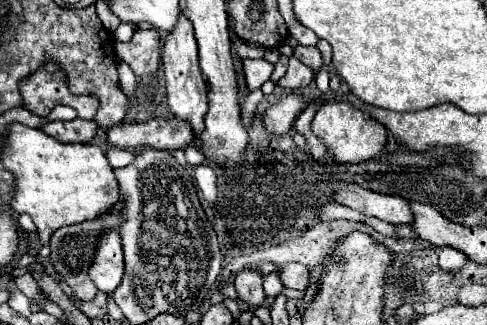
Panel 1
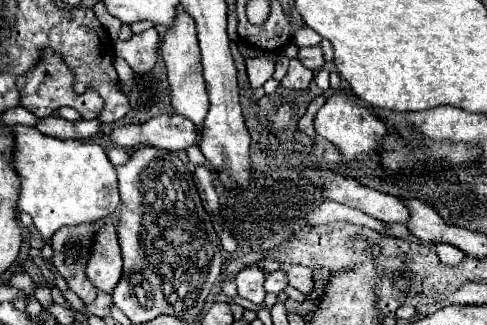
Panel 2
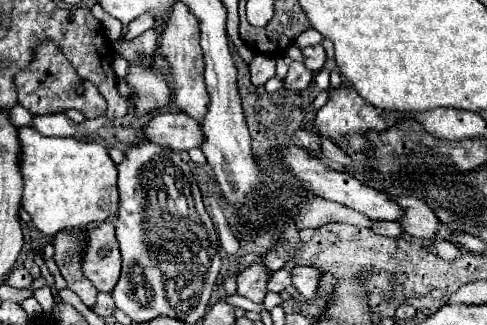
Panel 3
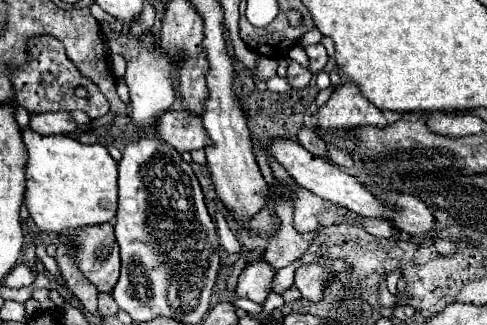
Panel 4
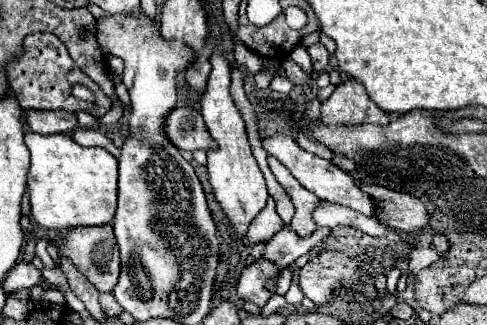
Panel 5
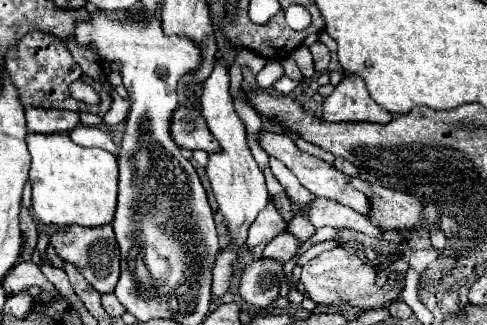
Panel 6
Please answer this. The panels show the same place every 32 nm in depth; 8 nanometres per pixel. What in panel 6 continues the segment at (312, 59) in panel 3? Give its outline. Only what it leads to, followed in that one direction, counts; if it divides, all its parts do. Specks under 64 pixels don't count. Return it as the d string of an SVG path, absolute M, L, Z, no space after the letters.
M316 42L316 44L310 46L310 52L312 52L312 58L314 58L316 72L326 72L326 68L330 64L330 52L328 52L328 48L322 42Z

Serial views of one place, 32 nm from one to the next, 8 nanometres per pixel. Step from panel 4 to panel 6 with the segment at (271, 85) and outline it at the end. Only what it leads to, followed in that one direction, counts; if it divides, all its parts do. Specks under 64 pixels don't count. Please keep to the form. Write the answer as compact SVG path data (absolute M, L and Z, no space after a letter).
M286 75L280 78L275 84L274 89L284 95L290 94L299 84L301 80L290 80Z

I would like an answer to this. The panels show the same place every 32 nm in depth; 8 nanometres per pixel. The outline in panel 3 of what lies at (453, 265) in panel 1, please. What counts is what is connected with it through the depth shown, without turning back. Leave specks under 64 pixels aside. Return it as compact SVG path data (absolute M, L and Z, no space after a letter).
M436 240L436 254L446 260L446 262L454 262L458 260L462 254L460 254L460 248L456 248L456 244L448 242L448 240Z

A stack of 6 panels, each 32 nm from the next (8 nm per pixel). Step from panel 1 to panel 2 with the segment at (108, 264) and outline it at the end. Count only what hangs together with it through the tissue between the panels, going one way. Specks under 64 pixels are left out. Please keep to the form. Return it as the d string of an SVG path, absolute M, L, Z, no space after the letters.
M104 224L96 232L96 244L86 268L92 284L102 292L112 292L122 278L122 252L114 224Z

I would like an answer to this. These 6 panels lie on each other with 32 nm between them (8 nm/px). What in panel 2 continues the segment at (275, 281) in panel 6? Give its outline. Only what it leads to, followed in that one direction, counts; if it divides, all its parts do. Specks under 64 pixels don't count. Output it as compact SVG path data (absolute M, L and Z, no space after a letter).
M244 268L236 276L236 286L238 286L238 296L262 304L264 302L264 272L260 268Z

